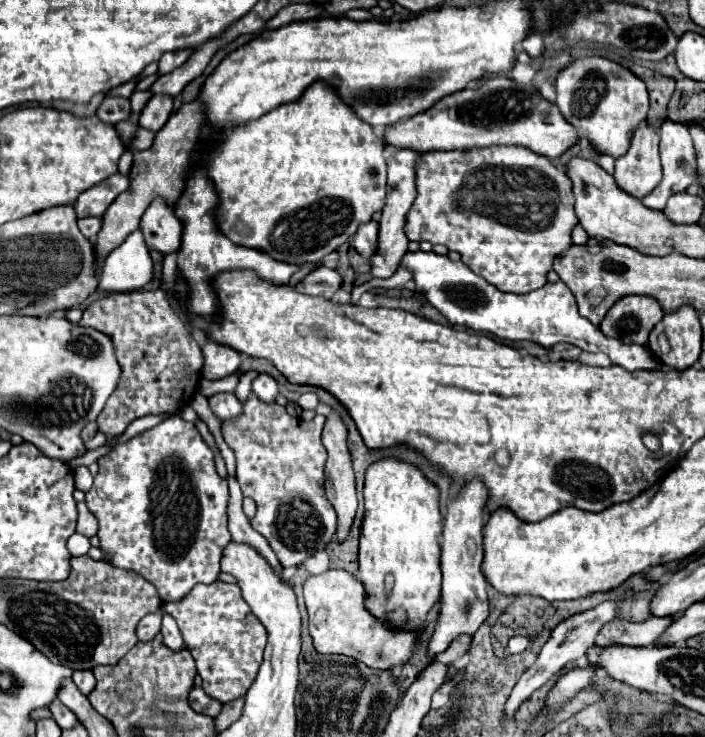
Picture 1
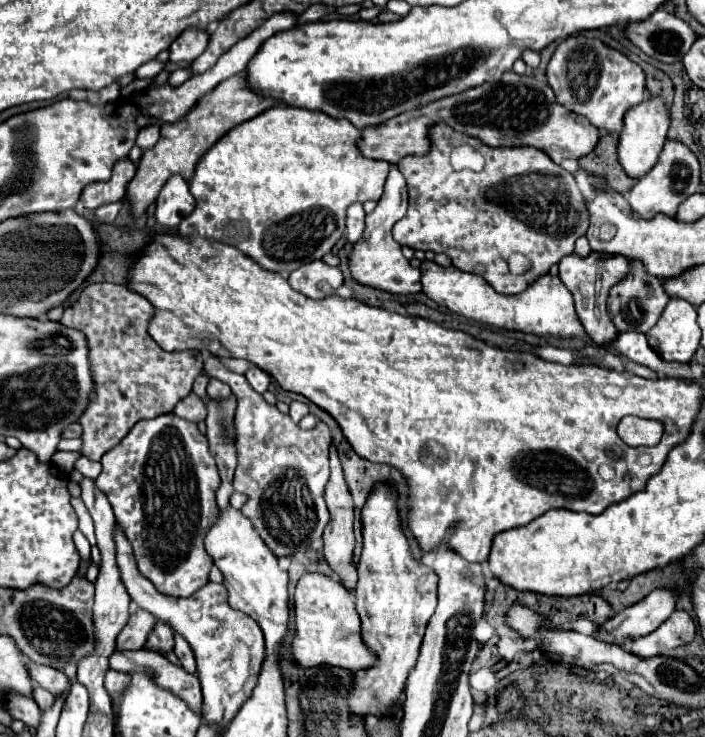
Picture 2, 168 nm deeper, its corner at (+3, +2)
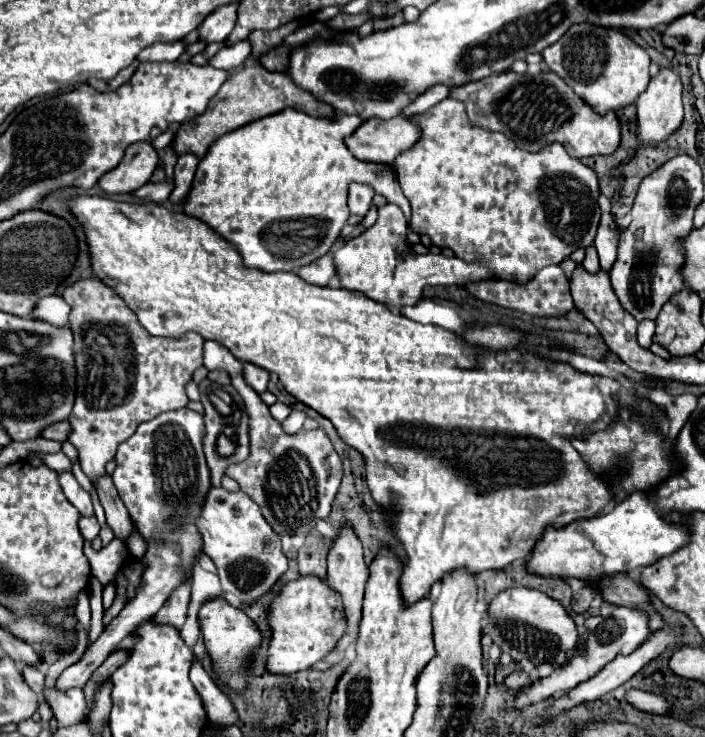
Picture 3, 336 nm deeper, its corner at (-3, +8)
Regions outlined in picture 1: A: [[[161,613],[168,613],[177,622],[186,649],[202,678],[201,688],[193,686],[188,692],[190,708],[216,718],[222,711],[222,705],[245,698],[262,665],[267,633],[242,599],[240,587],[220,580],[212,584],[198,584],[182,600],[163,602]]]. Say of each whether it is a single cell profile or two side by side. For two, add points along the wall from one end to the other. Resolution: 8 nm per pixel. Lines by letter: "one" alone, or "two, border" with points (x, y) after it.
A: two, border (201, 688), (211, 697), (222, 704)

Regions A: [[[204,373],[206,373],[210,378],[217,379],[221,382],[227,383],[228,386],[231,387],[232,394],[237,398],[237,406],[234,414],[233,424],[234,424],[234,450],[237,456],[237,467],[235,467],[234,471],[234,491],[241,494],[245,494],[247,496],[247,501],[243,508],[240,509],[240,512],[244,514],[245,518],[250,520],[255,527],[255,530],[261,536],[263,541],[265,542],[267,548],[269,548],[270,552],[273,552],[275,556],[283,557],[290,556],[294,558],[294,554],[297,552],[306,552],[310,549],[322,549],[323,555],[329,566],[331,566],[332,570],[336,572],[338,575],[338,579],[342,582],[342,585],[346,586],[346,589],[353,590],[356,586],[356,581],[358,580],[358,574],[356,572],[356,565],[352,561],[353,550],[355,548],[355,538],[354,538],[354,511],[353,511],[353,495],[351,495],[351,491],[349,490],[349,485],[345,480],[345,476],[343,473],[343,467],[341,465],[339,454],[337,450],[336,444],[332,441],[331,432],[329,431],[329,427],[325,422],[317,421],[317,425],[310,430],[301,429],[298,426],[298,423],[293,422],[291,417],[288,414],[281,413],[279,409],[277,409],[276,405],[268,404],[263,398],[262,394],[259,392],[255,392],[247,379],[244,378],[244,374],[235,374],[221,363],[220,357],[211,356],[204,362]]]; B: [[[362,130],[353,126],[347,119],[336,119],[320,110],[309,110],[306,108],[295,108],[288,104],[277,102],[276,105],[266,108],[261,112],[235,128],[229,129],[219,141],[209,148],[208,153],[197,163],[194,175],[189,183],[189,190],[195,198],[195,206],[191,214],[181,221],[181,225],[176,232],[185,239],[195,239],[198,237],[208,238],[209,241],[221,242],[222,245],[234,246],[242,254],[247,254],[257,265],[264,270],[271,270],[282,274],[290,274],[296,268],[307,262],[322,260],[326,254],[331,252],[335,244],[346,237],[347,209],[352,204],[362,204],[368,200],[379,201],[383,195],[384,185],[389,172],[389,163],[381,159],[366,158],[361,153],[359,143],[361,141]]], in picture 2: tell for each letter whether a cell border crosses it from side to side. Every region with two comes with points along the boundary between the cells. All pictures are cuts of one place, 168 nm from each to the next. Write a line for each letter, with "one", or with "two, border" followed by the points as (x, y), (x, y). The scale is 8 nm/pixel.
A: two, border (332, 441), (327, 452), (329, 474), (323, 490), (329, 518), (322, 531), (321, 547)
B: one

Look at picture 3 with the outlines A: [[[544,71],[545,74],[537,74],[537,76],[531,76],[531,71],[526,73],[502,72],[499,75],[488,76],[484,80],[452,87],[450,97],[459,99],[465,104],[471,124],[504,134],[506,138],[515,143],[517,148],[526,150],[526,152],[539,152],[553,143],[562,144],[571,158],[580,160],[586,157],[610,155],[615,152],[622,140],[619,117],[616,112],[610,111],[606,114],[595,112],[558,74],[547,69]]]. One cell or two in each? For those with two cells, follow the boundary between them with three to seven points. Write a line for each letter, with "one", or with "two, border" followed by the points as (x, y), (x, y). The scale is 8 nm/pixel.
A: one

